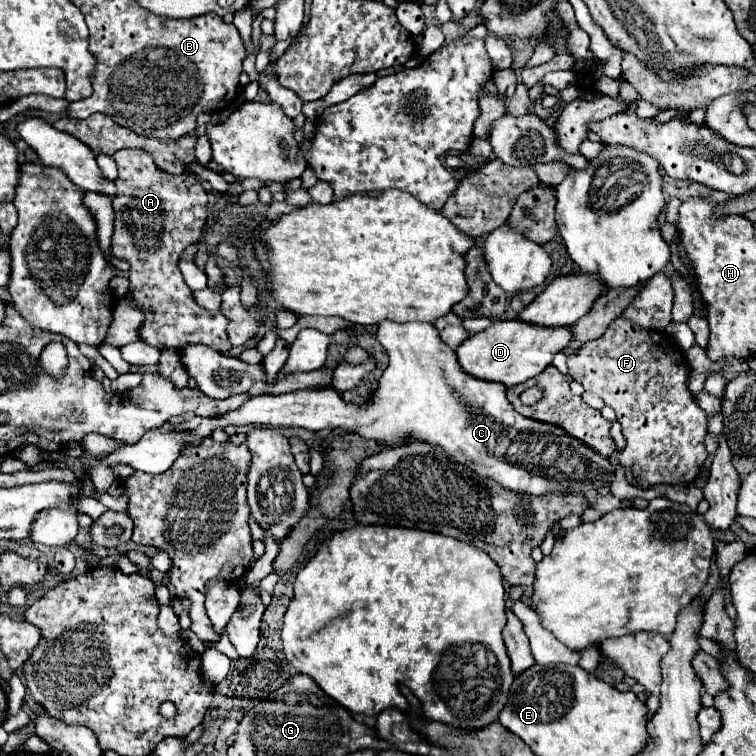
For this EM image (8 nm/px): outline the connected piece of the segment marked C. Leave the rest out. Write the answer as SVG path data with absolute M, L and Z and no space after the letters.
M380 322L378 332L376 332L378 342L382 348L388 352L388 368L384 370L376 392L372 394L370 402L364 402L360 406L348 404L336 394L332 388L324 390L298 390L282 396L254 396L244 406L230 410L228 414L220 414L216 418L204 418L198 428L188 430L188 432L160 432L158 428L148 430L136 444L126 444L102 458L104 466L114 468L116 464L128 464L138 472L148 472L148 474L162 474L166 472L174 460L180 456L182 450L190 446L198 446L204 438L212 436L216 428L226 428L226 426L296 426L296 428L306 428L312 432L324 430L324 428L340 428L340 430L350 430L360 434L366 440L386 440L386 442L400 442L402 438L416 438L428 444L438 444L442 446L452 460L470 466L476 474L488 476L502 484L504 488L516 492L516 494L546 494L546 492L582 492L590 500L590 506L600 510L600 512L612 512L622 506L622 502L612 496L600 496L598 486L606 484L614 476L614 466L610 460L602 458L594 450L590 450L586 444L580 440L568 436L562 428L544 424L538 420L524 418L518 414L510 402L506 400L506 386L496 384L496 382L484 382L480 378L472 378L470 374L464 374L464 370L458 366L456 352L446 346L438 334L438 330L432 324L424 322Z

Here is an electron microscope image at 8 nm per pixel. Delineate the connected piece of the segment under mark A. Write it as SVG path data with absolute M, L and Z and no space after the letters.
M144 148L118 150L114 160L120 164L120 176L116 180L118 196L112 202L116 212L112 254L130 264L130 292L126 298L144 306L146 322L140 328L142 340L158 350L204 344L226 354L232 350L226 336L228 320L220 312L208 314L208 310L194 302L192 290L178 268L182 252L190 244L198 244L208 218L208 194L202 182L192 174L172 176L158 170Z

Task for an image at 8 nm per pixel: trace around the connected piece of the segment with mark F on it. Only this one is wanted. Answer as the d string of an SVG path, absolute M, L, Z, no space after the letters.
M620 316L606 328L606 332L598 340L586 342L578 350L578 354L568 356L570 378L582 384L584 390L598 394L604 404L616 412L622 434L628 442L628 446L620 452L618 462L632 478L638 480L642 488L654 484L692 484L704 460L708 458L708 452L704 448L704 436L708 432L706 416L696 406L688 390L690 368L684 350L680 350L680 346L674 346L676 344L672 342L672 338L668 338L668 334L644 330Z

